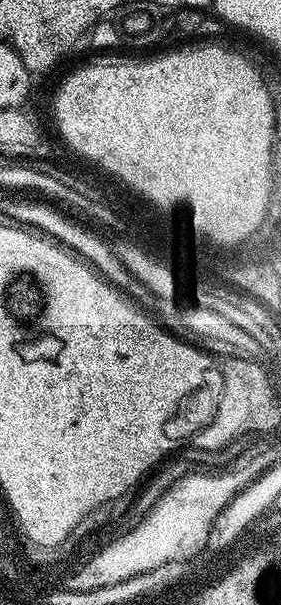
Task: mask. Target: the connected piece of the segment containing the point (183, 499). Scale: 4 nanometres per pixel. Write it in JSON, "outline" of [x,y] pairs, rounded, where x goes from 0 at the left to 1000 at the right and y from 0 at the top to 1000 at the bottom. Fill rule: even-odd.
{"outline":[[[683,779],[665,788],[641,792],[623,802],[601,805],[573,818],[555,835],[509,853],[488,871],[423,891],[406,891],[395,899],[370,902],[370,916],[352,916],[352,921],[338,922],[338,931],[320,939],[324,944],[295,957],[263,959],[260,965],[274,970],[292,967],[302,970],[423,967],[427,955],[466,954],[488,957],[502,950],[502,940],[520,940],[530,947],[530,939],[569,931],[569,927],[609,926],[609,921],[626,919],[662,919],[683,911],[705,914],[705,917],[719,916],[751,876],[765,871],[765,861],[779,856],[779,846],[872,807],[886,793],[883,783],[854,779],[779,780],[794,782]]]}

